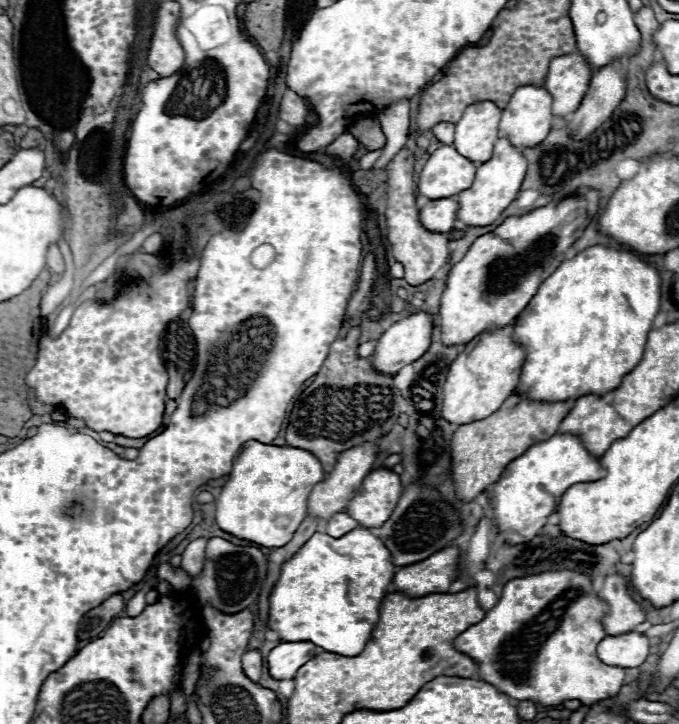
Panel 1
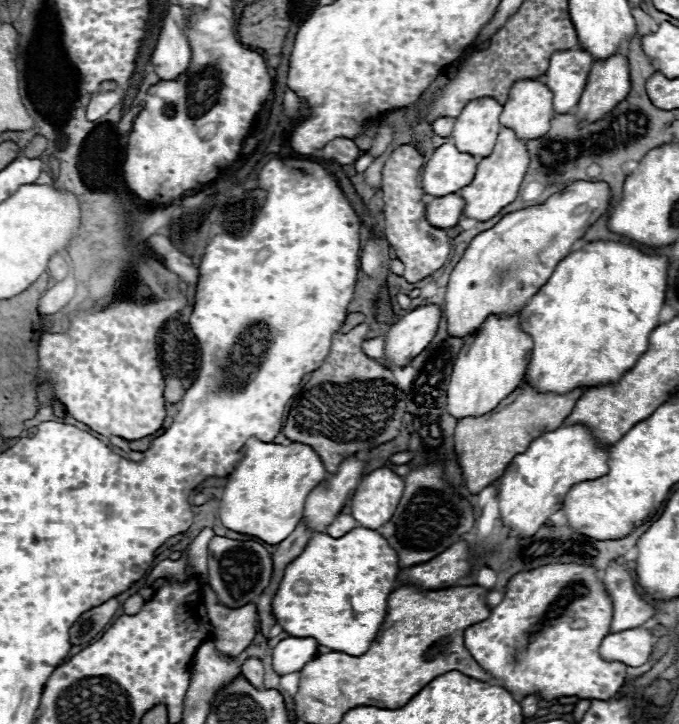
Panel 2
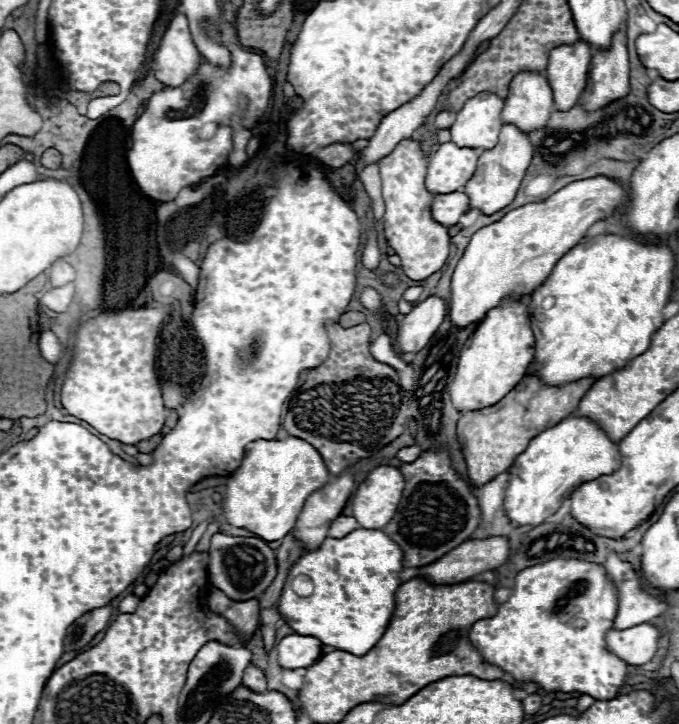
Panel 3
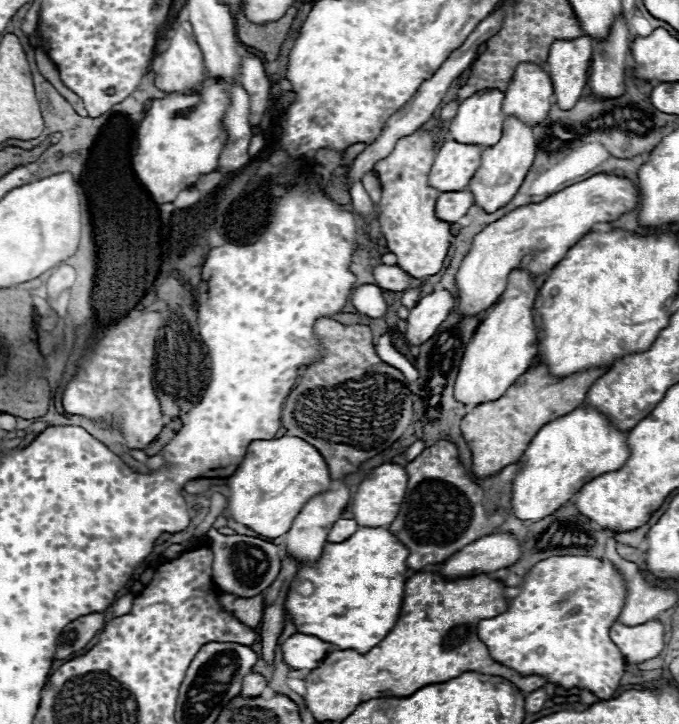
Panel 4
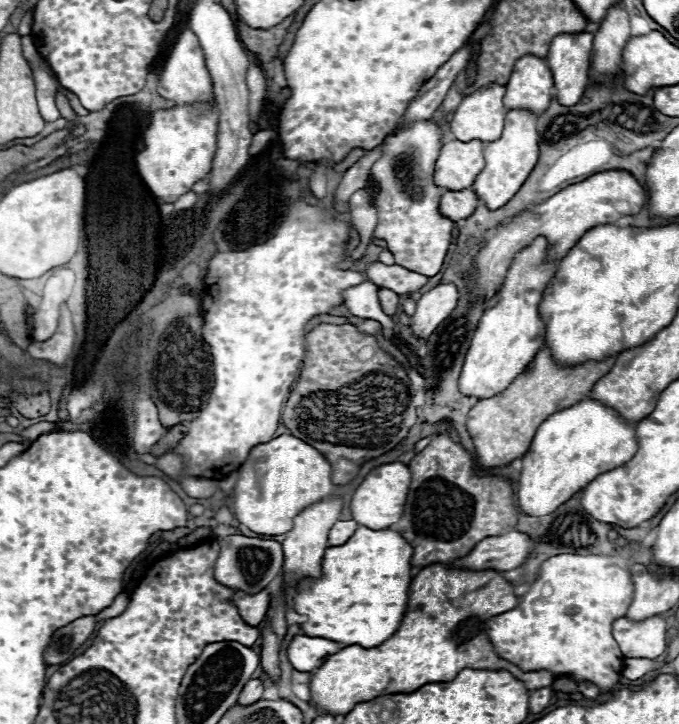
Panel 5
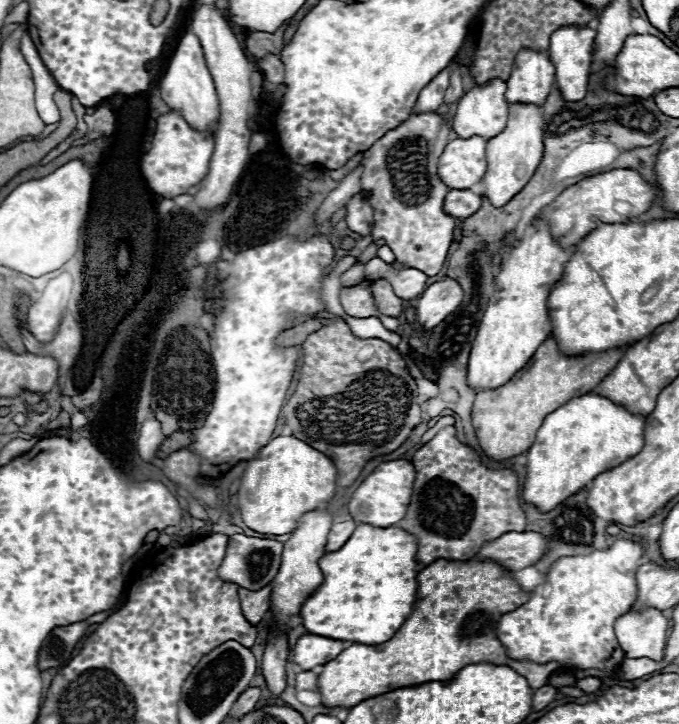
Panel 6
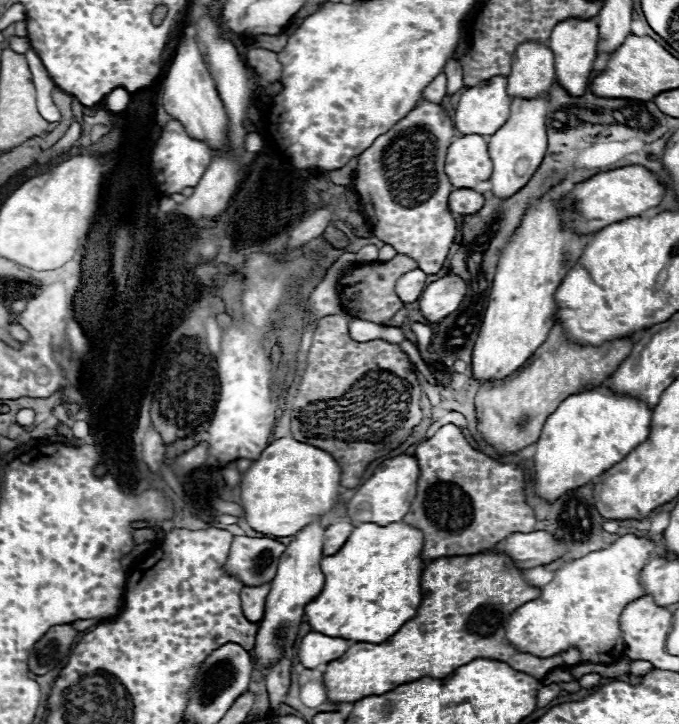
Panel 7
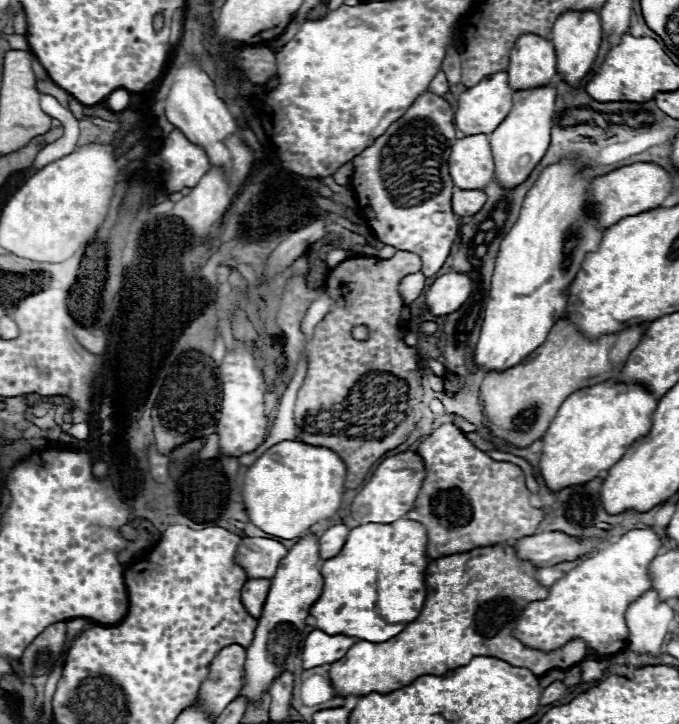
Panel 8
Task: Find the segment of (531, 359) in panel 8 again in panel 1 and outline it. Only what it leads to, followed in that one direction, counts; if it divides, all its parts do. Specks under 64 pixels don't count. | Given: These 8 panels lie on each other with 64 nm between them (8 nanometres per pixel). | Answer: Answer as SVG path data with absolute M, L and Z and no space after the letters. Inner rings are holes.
M510 396L498 412L492 416L458 426L452 438L452 484L454 494L460 502L472 502L478 494L486 490L486 486L494 484L502 470L518 456L522 456L530 446L552 438L558 432L562 418L574 406L572 400L568 402L532 402L528 398Z

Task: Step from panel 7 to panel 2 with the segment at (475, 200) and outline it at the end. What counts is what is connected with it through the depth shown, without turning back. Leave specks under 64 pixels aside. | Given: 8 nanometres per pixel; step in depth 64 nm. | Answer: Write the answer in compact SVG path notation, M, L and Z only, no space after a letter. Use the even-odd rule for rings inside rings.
M458 194L432 198L426 204L426 220L434 228L448 230L448 228L454 228L458 224L462 210L464 210L464 200Z

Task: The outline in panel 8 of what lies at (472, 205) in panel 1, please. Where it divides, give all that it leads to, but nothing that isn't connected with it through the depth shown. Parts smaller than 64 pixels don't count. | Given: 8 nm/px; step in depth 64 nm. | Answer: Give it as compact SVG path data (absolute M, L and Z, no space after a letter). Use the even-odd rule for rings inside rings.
M550 86L514 92L514 106L510 114L490 134L490 146L492 146L494 164L496 164L494 178L504 190L514 190L514 186L520 186L530 176L534 166L544 158L546 148L550 144L554 98L556 98L556 90Z

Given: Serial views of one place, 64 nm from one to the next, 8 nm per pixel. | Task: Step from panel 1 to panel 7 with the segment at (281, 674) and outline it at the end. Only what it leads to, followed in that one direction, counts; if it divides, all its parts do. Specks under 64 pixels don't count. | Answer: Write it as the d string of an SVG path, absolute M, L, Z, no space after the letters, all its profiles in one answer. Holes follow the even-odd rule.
M310 632L300 642L298 660L304 668L312 670L318 664L328 664L334 658L340 658L350 648L350 644L352 642L344 640L344 638L332 638L332 636L324 636L320 632Z

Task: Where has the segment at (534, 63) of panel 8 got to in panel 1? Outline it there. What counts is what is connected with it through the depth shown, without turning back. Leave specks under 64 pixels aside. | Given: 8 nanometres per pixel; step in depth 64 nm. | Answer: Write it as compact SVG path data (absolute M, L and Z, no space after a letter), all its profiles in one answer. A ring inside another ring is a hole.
M520 86L502 112L500 136L514 148L534 148L552 128L552 96L544 88Z

